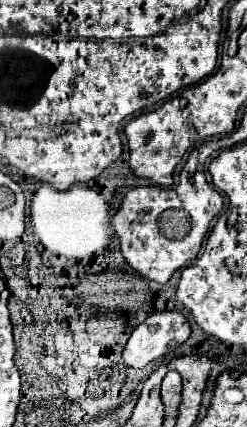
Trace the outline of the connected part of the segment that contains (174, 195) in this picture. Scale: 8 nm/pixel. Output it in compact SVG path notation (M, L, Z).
M216 141L196 147L184 163L176 187L134 187L124 195L120 209L112 215L110 223L120 239L122 257L144 277L156 283L166 283L176 269L196 259L210 221L220 213L224 201L222 195L206 181L190 183L190 177L192 173L196 175L196 171L202 169L202 159L208 159L216 149Z

